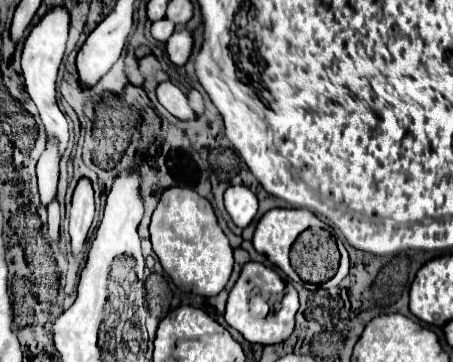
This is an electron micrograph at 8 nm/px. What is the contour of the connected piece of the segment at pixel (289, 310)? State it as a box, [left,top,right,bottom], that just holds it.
[225,262,299,344]

